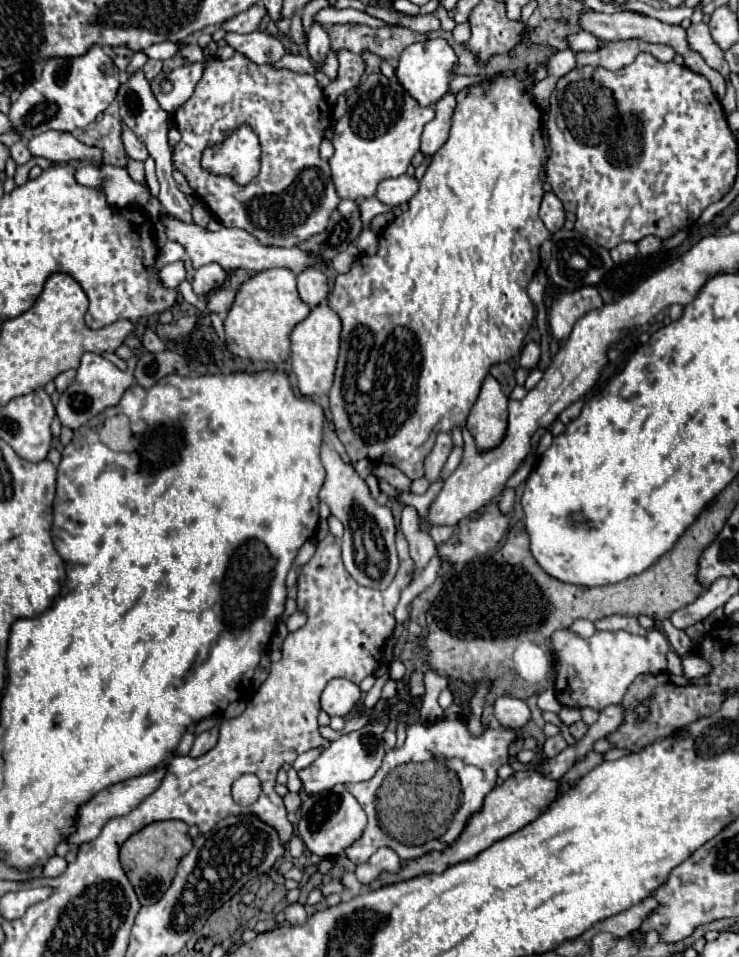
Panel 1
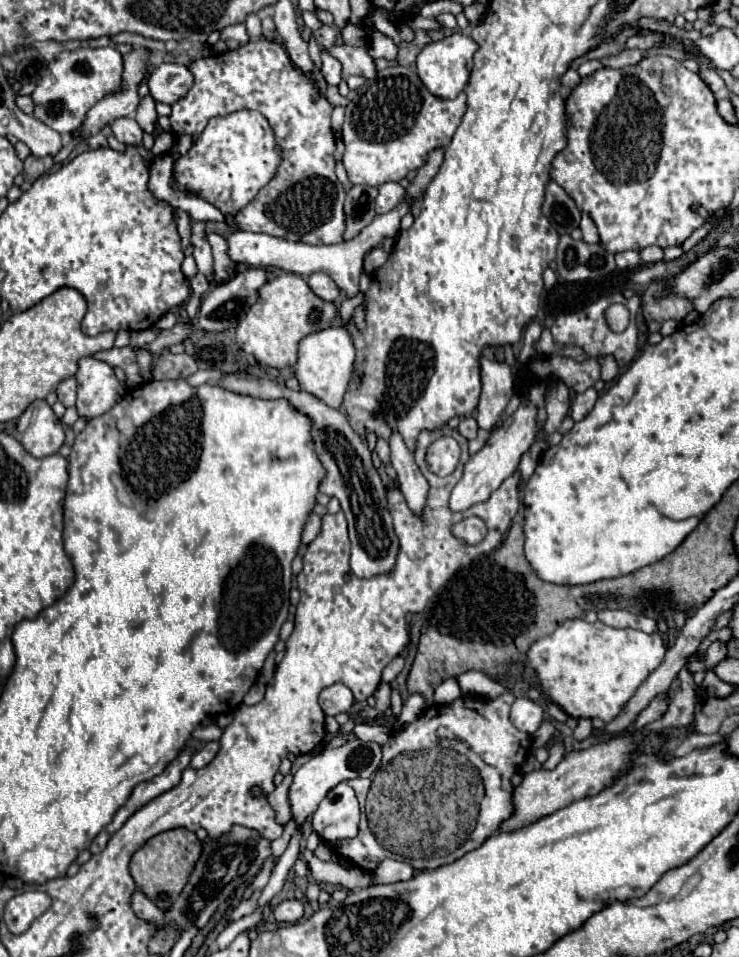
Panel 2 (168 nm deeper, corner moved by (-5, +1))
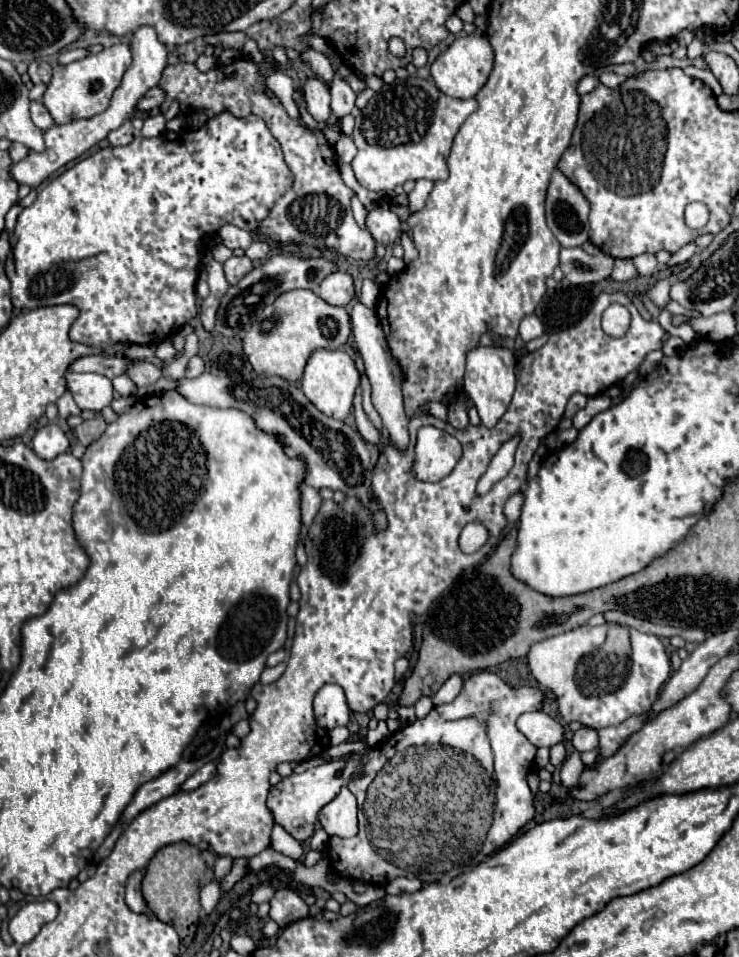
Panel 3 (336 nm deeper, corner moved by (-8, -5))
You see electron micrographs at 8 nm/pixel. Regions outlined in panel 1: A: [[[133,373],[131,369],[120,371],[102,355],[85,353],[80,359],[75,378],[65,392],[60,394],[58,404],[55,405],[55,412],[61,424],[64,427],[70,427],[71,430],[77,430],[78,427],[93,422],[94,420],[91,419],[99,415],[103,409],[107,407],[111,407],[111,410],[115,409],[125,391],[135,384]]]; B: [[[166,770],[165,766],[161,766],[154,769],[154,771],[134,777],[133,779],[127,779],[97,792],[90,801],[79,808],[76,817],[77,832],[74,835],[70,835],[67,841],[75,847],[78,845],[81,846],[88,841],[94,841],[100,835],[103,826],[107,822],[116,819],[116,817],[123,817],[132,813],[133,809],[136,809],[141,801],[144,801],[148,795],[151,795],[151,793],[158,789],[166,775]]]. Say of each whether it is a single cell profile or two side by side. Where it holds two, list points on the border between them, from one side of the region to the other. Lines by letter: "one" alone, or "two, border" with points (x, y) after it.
A: one
B: one

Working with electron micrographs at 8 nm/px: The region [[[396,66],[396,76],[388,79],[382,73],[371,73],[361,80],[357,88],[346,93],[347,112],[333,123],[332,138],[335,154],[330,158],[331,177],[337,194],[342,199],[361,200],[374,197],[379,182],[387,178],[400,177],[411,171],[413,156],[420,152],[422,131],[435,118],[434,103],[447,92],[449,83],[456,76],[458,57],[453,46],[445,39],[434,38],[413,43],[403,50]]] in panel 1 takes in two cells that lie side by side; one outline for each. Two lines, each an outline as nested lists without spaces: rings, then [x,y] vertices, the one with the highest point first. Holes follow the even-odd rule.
[[[434,37],[409,45],[403,50],[398,62],[396,78],[422,107],[434,106],[434,103],[450,92],[449,83],[456,76],[456,68],[458,68],[458,57],[453,46],[445,39]]]
[[[371,73],[361,80],[357,88],[346,93],[347,112],[333,123],[332,138],[335,154],[330,158],[331,177],[337,194],[342,199],[361,200],[374,197],[379,182],[387,178],[400,177],[411,171],[413,156],[420,152],[422,131],[435,118],[434,106],[422,107],[405,90],[395,77],[388,79],[382,73]]]

